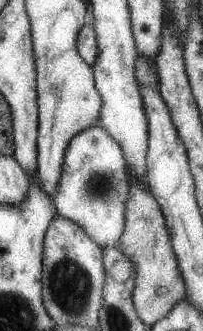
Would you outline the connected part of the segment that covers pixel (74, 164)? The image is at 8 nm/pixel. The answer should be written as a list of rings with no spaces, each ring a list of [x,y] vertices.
[[[98,125],[83,129],[67,143],[53,205],[57,216],[75,223],[101,249],[116,247],[124,228],[129,175],[119,145]]]

